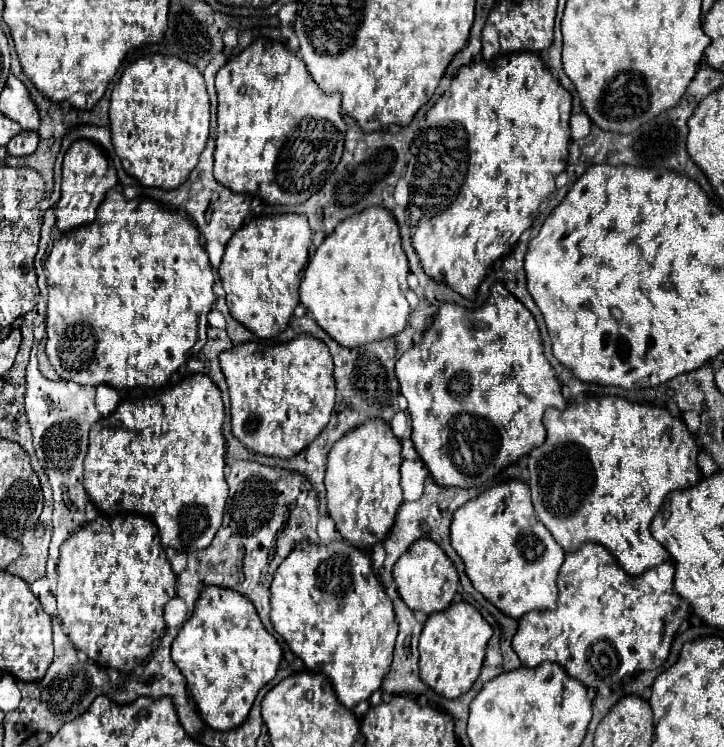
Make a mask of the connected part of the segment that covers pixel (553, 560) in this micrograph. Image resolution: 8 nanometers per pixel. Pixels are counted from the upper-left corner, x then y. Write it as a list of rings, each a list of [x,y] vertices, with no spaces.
[[[521,480],[497,484],[459,508],[451,524],[451,544],[463,558],[473,588],[503,614],[521,618],[529,610],[555,606],[557,576],[565,550],[543,524],[537,524],[529,488]]]

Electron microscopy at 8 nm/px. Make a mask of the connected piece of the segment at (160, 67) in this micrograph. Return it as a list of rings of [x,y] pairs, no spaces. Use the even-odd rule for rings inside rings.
[[[153,54],[139,58],[121,74],[119,84],[113,88],[109,120],[115,152],[129,176],[137,178],[143,186],[157,186],[165,190],[179,188],[187,180],[189,172],[197,166],[197,160],[205,150],[209,138],[211,102],[203,82],[203,74],[193,64],[177,56]]]

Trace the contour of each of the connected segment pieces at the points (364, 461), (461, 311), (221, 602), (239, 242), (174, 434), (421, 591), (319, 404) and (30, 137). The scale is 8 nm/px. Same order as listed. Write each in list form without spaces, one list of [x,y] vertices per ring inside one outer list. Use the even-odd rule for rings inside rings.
[[[383,418],[365,420],[365,424],[347,432],[329,452],[325,474],[327,512],[341,536],[353,546],[369,548],[387,538],[403,502],[399,486],[401,462],[401,442]]]
[[[497,282],[491,288],[491,296],[489,300],[477,308],[477,310],[469,310],[463,308],[455,302],[447,302],[439,308],[437,316],[433,318],[433,324],[427,328],[425,338],[419,346],[409,348],[399,360],[397,360],[397,378],[399,378],[399,391],[409,402],[409,414],[411,414],[411,424],[413,424],[413,444],[415,450],[419,454],[419,458],[423,460],[423,464],[429,468],[431,476],[435,478],[437,484],[441,486],[459,486],[459,488],[473,488],[473,486],[481,486],[485,484],[489,478],[493,478],[499,470],[503,470],[505,466],[513,464],[517,458],[529,454],[533,448],[541,446],[545,442],[545,426],[543,426],[543,412],[547,406],[555,406],[559,410],[563,410],[567,406],[567,400],[561,394],[561,384],[555,376],[555,370],[551,368],[545,352],[543,352],[543,340],[539,334],[539,328],[531,316],[531,312],[505,288],[505,284]]]
[[[205,586],[197,598],[193,616],[183,624],[181,632],[173,640],[171,658],[185,676],[187,688],[197,702],[201,718],[215,730],[231,730],[247,718],[257,692],[275,678],[281,662],[281,648],[277,640],[263,628],[253,604],[243,594],[221,586]]]
[[[301,214],[255,216],[229,240],[219,266],[219,278],[231,314],[257,338],[283,332],[299,304],[299,282],[311,256],[311,228]]]
[[[191,374],[183,378],[179,384],[167,388],[167,390],[137,390],[137,392],[157,392],[153,396],[143,396],[143,398],[129,398],[123,400],[115,412],[109,416],[97,420],[93,424],[91,434],[89,434],[89,452],[85,458],[85,476],[83,476],[83,486],[91,498],[91,502],[105,514],[121,514],[121,512],[139,512],[147,514],[157,522],[159,534],[161,534],[161,544],[165,548],[173,550],[183,550],[183,552],[193,552],[193,550],[203,550],[211,544],[215,538],[217,530],[221,528],[223,520],[223,510],[225,510],[225,500],[227,500],[227,482],[225,482],[225,438],[223,438],[223,420],[225,420],[225,406],[221,400],[221,390],[209,380],[205,374]]]
[[[417,540],[417,544],[413,544],[413,548],[409,548],[409,552],[405,552],[405,556],[401,556],[401,560],[393,566],[393,578],[403,602],[413,612],[423,612],[427,616],[445,610],[453,602],[459,586],[459,576],[453,562],[445,556],[445,552],[441,552],[441,548],[437,548],[433,540]]]
[[[295,336],[283,344],[249,342],[219,356],[231,398],[233,434],[253,452],[291,458],[307,448],[327,426],[333,404],[333,360],[321,340]]]
[[[23,130],[17,136],[13,136],[5,148],[9,150],[11,156],[29,156],[29,154],[33,154],[37,150],[37,144],[39,144],[37,132]]]

